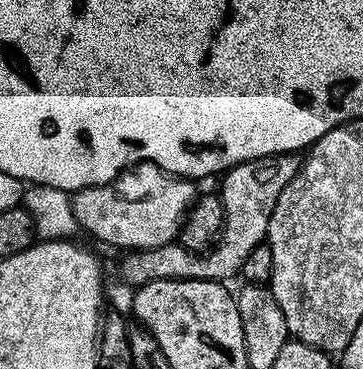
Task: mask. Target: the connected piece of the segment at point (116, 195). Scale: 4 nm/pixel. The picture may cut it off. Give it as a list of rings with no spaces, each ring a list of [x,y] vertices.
[[[149,162],[135,164],[119,172],[112,182],[73,193],[72,214],[76,214],[79,229],[102,244],[126,248],[122,250],[159,248],[177,241],[186,214],[196,199],[194,184],[193,179],[172,176]]]

